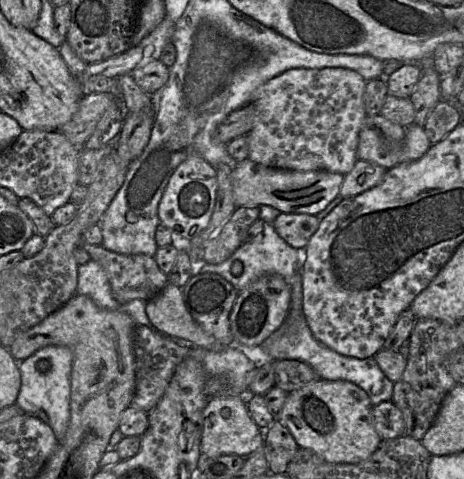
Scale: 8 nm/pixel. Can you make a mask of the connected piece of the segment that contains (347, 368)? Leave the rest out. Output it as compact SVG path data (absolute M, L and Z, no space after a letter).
M303 307L300 310L289 309L283 324L259 347L262 347L272 360L300 360L309 364L321 379L345 380L356 384L368 394L374 406L393 398L395 383L386 377L375 358L357 359L344 356L321 344L308 326Z

